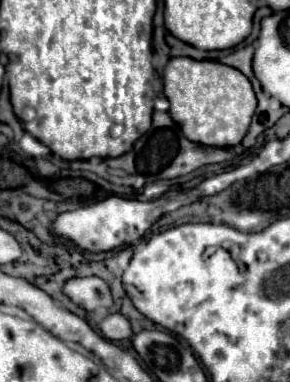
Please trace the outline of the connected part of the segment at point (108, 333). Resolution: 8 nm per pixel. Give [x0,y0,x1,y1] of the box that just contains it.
[100,313,132,341]

